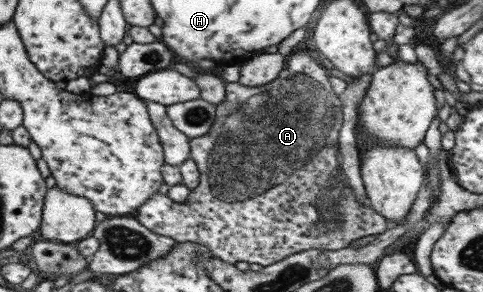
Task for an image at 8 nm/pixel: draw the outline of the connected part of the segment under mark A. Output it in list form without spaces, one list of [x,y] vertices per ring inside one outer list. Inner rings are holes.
[[[307,50],[297,51],[292,55],[287,55],[284,61],[284,68],[277,74],[277,77],[273,81],[269,80],[269,83],[257,86],[257,87],[245,87],[238,81],[235,83],[224,82],[225,99],[223,102],[214,107],[214,120],[207,133],[194,137],[188,140],[188,146],[190,147],[189,159],[192,159],[196,163],[196,168],[199,172],[198,184],[189,190],[186,200],[181,203],[170,200],[165,194],[155,192],[151,197],[148,197],[137,209],[135,210],[135,219],[146,227],[149,231],[156,233],[160,236],[171,238],[175,242],[195,242],[200,243],[207,247],[211,252],[211,255],[218,257],[221,261],[234,265],[237,261],[245,261],[245,263],[257,263],[261,267],[271,265],[277,261],[281,261],[284,257],[293,255],[299,251],[305,250],[329,250],[335,251],[341,248],[347,248],[348,245],[355,240],[367,237],[367,235],[379,235],[387,228],[386,219],[378,214],[368,203],[360,204],[360,201],[355,200],[353,190],[347,184],[346,177],[343,172],[340,172],[340,154],[337,151],[337,131],[341,127],[341,105],[336,93],[332,90],[332,85],[328,80],[329,73],[319,63],[316,63]],[[332,175],[338,179],[340,183],[339,187],[335,187],[335,190],[340,190],[340,194],[336,199],[336,204],[332,205],[332,208],[338,213],[336,219],[336,228],[334,230],[320,230],[317,224],[314,224],[317,217],[311,218],[305,214],[306,207],[310,205],[310,199],[312,195],[320,193],[320,191],[326,191],[328,185],[330,185],[330,179]],[[251,197],[251,205],[231,205],[227,201],[243,201]]]

